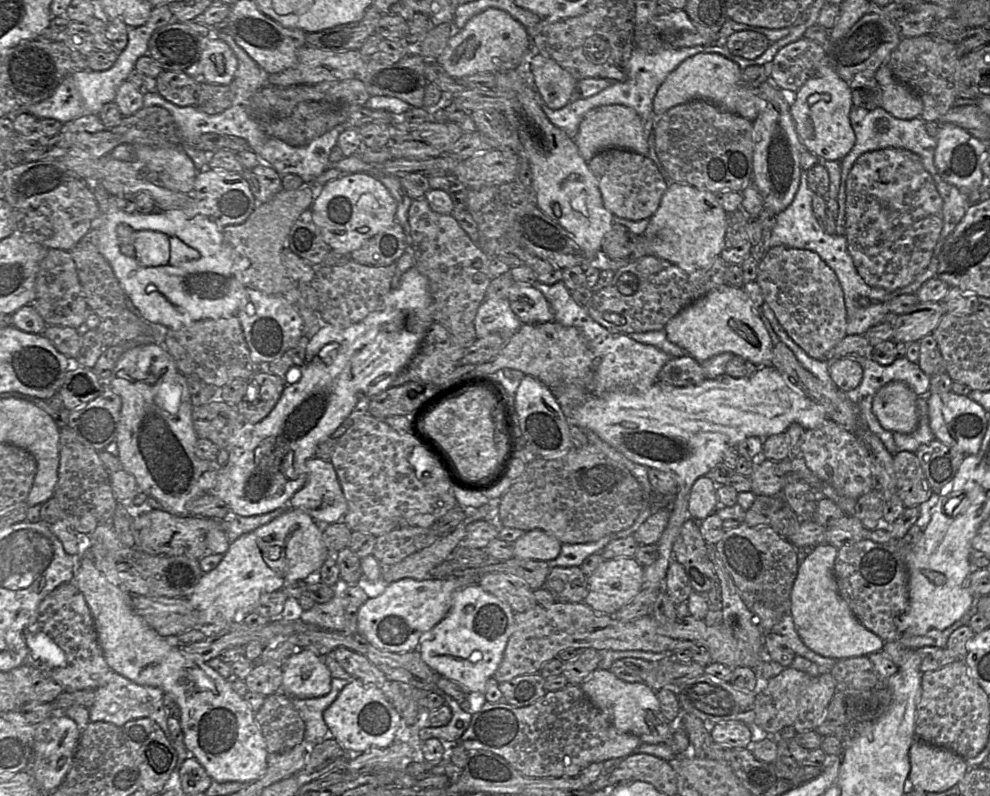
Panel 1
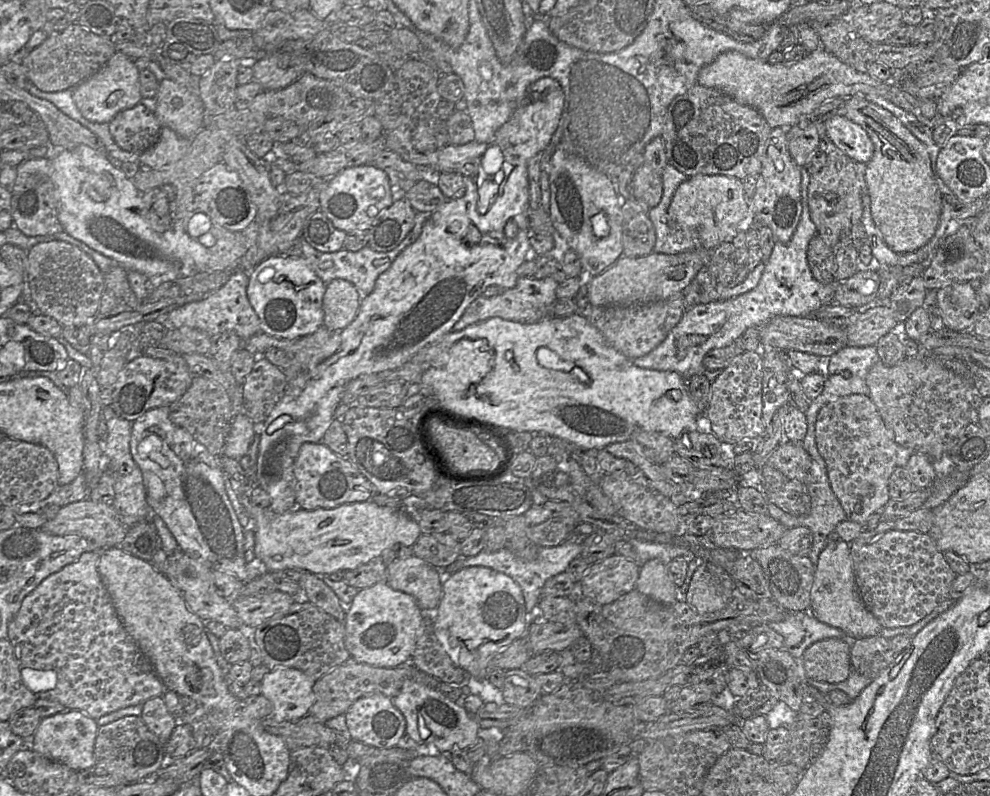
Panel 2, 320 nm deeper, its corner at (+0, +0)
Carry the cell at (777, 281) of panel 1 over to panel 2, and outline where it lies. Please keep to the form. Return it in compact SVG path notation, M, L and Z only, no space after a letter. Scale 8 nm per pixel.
M819 234L809 242L807 261L813 277L822 284L829 284L836 280L835 253Z

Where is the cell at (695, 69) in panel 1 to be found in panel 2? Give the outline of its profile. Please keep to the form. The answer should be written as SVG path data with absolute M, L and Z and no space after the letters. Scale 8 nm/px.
M823 47L810 52L799 62L777 64L751 59L735 51L724 52L700 70L697 82L701 86L721 90L737 102L756 109L772 129L794 126L799 120L811 116L826 101L854 95L881 96L913 113L930 129L945 122L938 112L932 118L923 116L919 108L920 99L900 90L891 82L881 82L873 79L867 72L855 70Z

